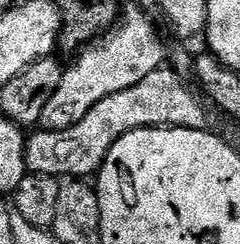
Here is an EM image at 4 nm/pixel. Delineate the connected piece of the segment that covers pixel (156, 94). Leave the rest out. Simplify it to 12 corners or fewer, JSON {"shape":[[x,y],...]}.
{"shape":[[172,67],[34,131],[26,169],[89,178],[136,128],[206,131],[206,101]]}

